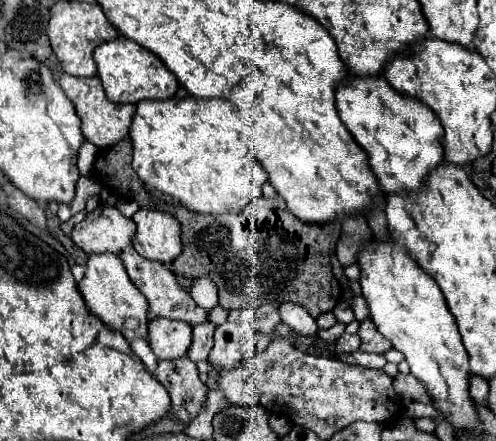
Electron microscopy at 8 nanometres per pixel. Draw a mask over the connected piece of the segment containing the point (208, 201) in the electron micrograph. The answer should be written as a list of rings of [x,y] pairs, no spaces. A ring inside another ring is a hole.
[[[164,99],[164,101],[140,101],[136,105],[134,119],[130,123],[130,139],[132,139],[132,167],[138,177],[144,181],[148,189],[158,189],[174,199],[178,199],[184,207],[196,213],[240,213],[254,197],[262,195],[262,185],[268,181],[266,171],[252,157],[248,147],[232,137],[232,121],[236,107],[224,99]]]

